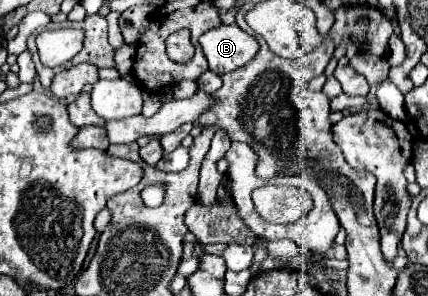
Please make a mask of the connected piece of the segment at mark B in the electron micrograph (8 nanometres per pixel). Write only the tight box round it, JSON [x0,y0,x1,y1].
[200,24,258,76]

